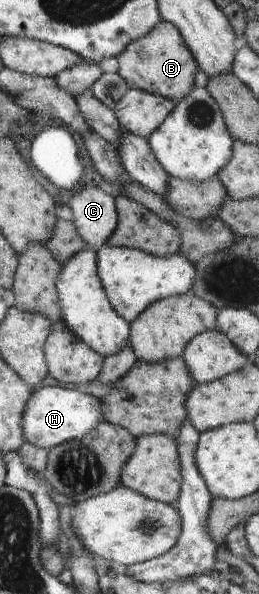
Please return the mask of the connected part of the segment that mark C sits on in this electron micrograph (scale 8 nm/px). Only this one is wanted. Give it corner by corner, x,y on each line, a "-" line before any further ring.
82,184
74,190
68,207
80,237
98,251
118,225
115,196
99,187

